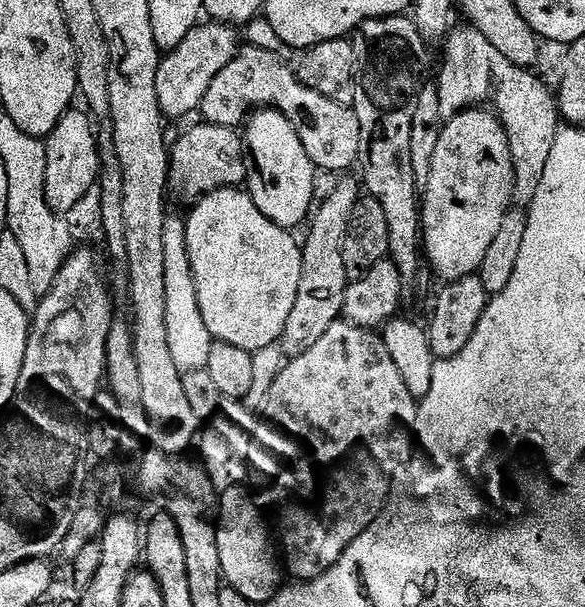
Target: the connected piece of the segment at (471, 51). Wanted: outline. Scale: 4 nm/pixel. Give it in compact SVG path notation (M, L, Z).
M471 26L456 28L444 44L443 65L435 78L438 87L441 117L451 120L466 109L474 108L487 96L493 79L499 100L494 110L499 116L509 139L510 157L514 165L514 195L512 204L516 208L530 208L541 178L545 175L553 141L561 128L558 100L550 89L526 66L517 66L505 59L483 35Z

